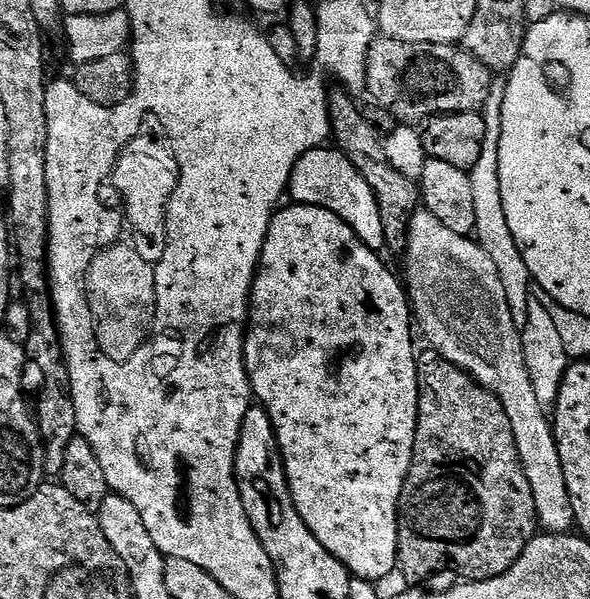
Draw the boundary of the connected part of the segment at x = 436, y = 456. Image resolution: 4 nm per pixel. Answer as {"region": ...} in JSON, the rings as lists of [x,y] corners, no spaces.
{"region":[[[432,351],[417,353],[417,386],[419,387],[419,407],[417,408],[417,430],[415,431],[415,447],[407,479],[403,483],[401,498],[397,504],[397,563],[403,575],[410,583],[425,583],[428,577],[436,573],[445,573],[450,569],[458,573],[458,578],[471,581],[486,581],[492,577],[503,575],[523,555],[527,543],[538,536],[539,526],[535,499],[531,495],[531,483],[527,483],[527,475],[523,471],[523,463],[519,459],[519,451],[515,447],[515,435],[511,431],[511,419],[507,419],[507,411],[503,411],[503,403],[469,374],[455,367],[447,359]]]}

